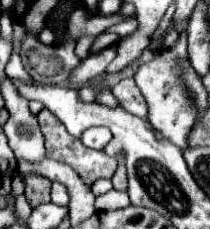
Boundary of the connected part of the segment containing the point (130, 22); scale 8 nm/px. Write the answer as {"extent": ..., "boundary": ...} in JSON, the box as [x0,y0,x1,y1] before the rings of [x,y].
{"extent":[106,18,138,37],"boundary":[[[129,18],[127,20],[122,21],[119,24],[113,25],[109,27],[106,32],[115,32],[119,34],[121,37],[130,35],[133,33],[138,27],[138,22],[135,18]]]}

